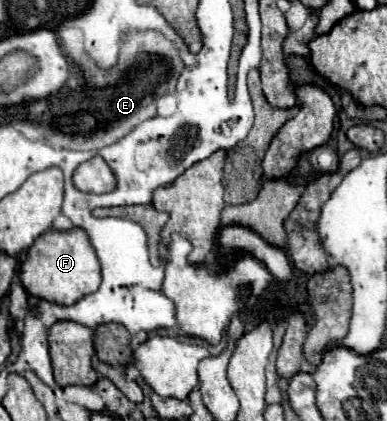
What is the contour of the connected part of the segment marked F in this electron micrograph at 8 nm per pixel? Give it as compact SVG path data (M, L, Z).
M73 228L71 232L49 230L35 238L33 246L25 252L19 264L19 278L23 288L37 298L71 306L83 296L95 292L101 284L101 266L95 256L95 250L89 242L89 236L81 228Z

